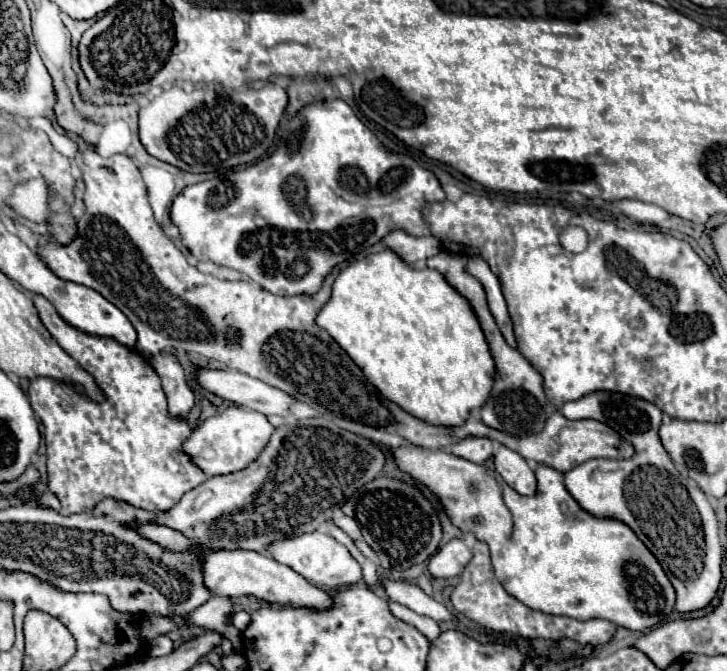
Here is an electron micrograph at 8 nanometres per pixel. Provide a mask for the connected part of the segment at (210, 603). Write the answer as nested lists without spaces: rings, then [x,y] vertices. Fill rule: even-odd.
[[[212,595],[204,605],[200,605],[192,615],[190,623],[206,631],[224,631],[224,637],[232,641],[236,651],[242,649],[242,633],[232,625],[232,601],[228,597]]]

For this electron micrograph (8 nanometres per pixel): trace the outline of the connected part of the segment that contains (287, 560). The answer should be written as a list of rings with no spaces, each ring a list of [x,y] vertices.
[[[322,531],[302,533],[302,535],[282,539],[282,541],[274,541],[272,545],[268,545],[266,553],[272,559],[288,565],[292,571],[300,573],[304,579],[308,579],[314,585],[326,585],[330,589],[340,589],[340,587],[350,587],[362,579],[362,569],[356,563],[356,559],[348,553],[348,549],[342,543],[338,543],[334,537]]]

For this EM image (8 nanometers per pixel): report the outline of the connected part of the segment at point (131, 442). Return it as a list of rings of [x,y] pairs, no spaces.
[[[28,293],[28,295],[48,333],[72,359],[80,363],[84,371],[88,371],[94,377],[96,385],[104,393],[104,401],[98,403],[92,401],[88,395],[78,393],[72,385],[52,377],[34,377],[28,383],[28,397],[32,401],[32,409],[44,425],[44,439],[48,449],[46,451],[48,491],[60,499],[62,505],[60,513],[72,515],[72,513],[90,511],[104,497],[114,497],[148,511],[168,511],[168,507],[174,507],[186,491],[204,483],[208,475],[192,461],[188,453],[180,449],[182,443],[190,437],[192,427],[188,419],[178,419],[170,415],[162,381],[158,373],[150,367],[150,363],[136,349],[128,349],[112,337],[88,335],[68,325],[56,313],[54,305],[46,297],[36,293]]]

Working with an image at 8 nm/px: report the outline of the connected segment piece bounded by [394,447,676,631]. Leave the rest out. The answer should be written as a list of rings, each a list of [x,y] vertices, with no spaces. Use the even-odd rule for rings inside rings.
[[[398,447],[394,449],[394,457],[404,473],[424,483],[440,499],[456,527],[460,527],[464,533],[472,531],[480,541],[486,541],[490,545],[492,565],[502,587],[530,609],[550,615],[566,615],[572,619],[608,619],[632,631],[650,629],[674,611],[676,591],[664,569],[660,569],[658,559],[626,523],[608,517],[596,519],[586,513],[566,491],[562,473],[558,473],[556,469],[538,465],[535,469],[538,493],[534,497],[522,497],[496,471],[470,463],[468,459],[458,459],[456,455],[446,451]]]

